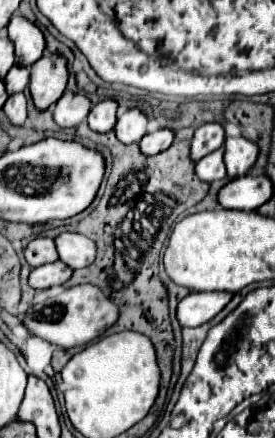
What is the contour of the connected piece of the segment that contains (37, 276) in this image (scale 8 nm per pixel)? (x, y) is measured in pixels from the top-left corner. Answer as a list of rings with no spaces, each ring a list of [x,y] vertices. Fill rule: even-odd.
[[[57,260],[57,262],[33,268],[29,274],[29,286],[33,286],[33,288],[61,286],[63,282],[67,282],[71,278],[71,274],[73,274],[73,270],[67,264],[63,264],[61,260]]]

